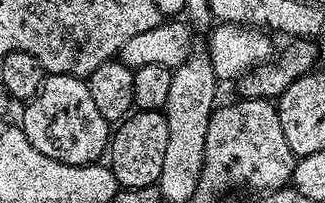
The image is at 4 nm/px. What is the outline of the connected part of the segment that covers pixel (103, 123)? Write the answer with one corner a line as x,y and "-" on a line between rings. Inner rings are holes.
47,74
39,93
22,108
24,108
21,119
23,131
29,144
33,144
33,148
37,148
41,156
49,156
61,164
70,166
90,166
98,163
102,159
99,158
102,154
104,157
108,153
113,126
105,120
105,116
101,116
101,111
97,109
97,104
89,93
84,79
74,78
68,74

